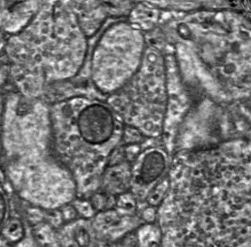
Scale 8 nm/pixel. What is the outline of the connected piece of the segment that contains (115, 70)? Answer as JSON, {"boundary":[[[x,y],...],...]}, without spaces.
{"boundary":[[[128,21],[110,26],[93,53],[92,80],[96,87],[109,95],[122,88],[139,69],[145,48],[144,33]]]}

